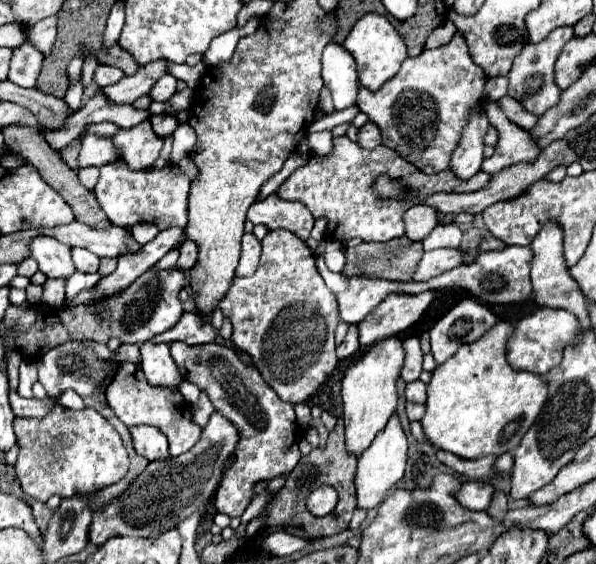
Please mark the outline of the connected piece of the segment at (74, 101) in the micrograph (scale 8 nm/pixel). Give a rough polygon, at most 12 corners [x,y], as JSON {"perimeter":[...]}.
{"perimeter":[[82,77],[72,81],[64,101],[70,111],[80,109],[82,101]]}

